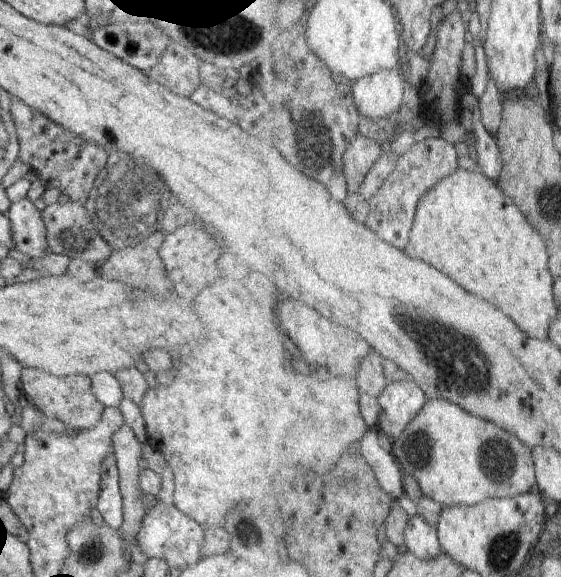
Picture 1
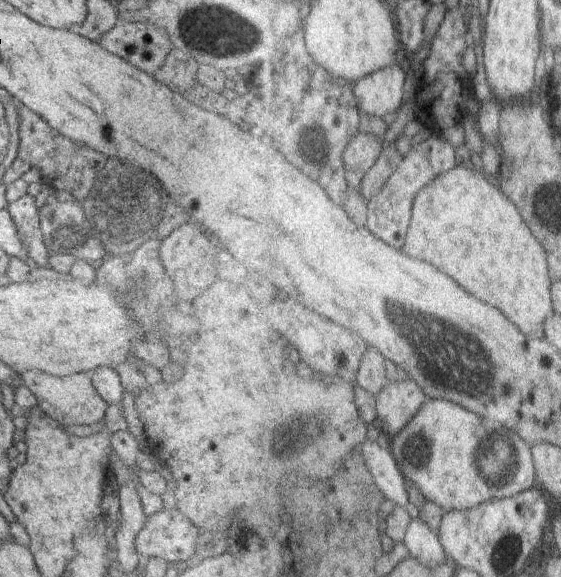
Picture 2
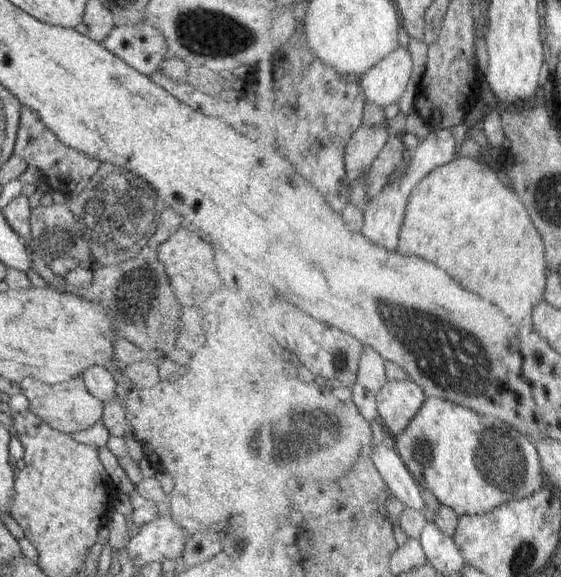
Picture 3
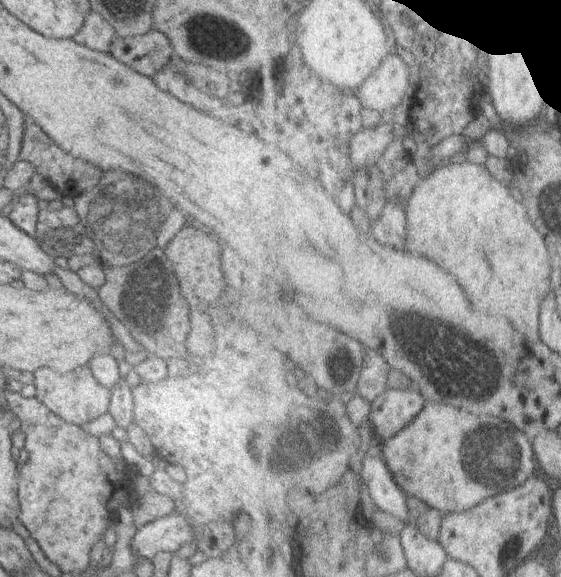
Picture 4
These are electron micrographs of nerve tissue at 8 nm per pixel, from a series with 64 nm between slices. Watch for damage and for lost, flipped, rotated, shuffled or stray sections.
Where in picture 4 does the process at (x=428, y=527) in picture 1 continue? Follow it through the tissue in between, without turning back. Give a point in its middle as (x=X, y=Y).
(x=428, y=558)

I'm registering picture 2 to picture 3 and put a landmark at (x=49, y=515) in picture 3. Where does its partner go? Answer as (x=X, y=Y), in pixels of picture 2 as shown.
(x=51, y=510)

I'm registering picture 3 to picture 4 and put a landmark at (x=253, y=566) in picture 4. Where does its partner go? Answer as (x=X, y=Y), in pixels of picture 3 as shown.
(x=253, y=571)

